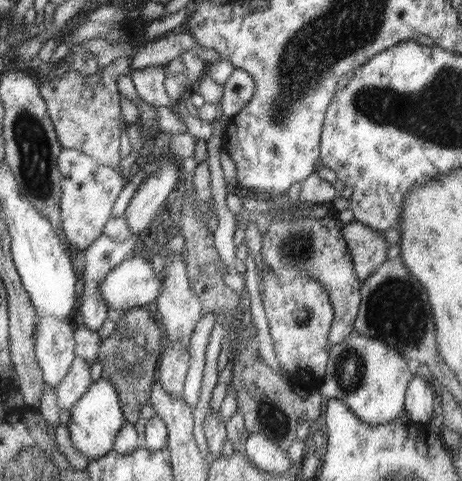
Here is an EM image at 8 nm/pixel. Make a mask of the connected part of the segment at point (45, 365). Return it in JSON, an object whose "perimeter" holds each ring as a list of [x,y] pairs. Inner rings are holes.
{"perimeter":[[[54,316],[39,317],[35,353],[46,384],[56,389],[75,358],[75,324]]]}

